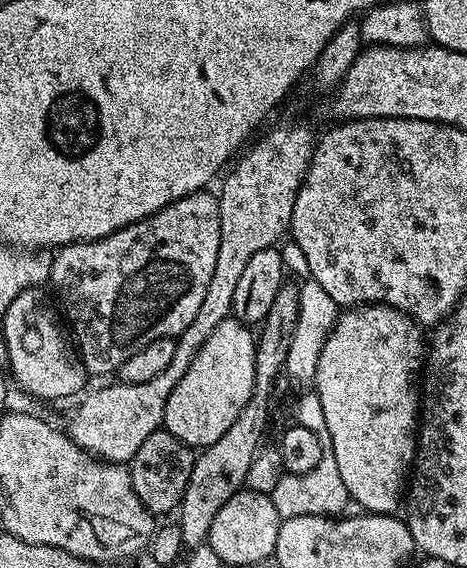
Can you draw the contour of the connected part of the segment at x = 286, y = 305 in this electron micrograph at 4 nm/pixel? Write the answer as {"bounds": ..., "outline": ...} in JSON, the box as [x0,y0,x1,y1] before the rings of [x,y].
{"bounds":[176,281,300,548],"outline":[[[294,281],[283,282],[280,293],[276,293],[276,301],[272,301],[272,309],[268,309],[268,317],[260,324],[257,332],[256,377],[248,405],[244,405],[240,417],[236,417],[220,441],[197,452],[192,477],[188,477],[188,489],[184,489],[184,497],[176,508],[176,522],[187,548],[200,547],[207,542],[213,518],[226,501],[246,487],[248,471],[252,469],[253,459],[263,446],[262,430],[270,417],[270,397],[278,383],[278,374],[281,376],[285,372],[288,345],[292,345],[292,333],[296,333],[296,317],[300,317],[299,284],[290,282]]]}

